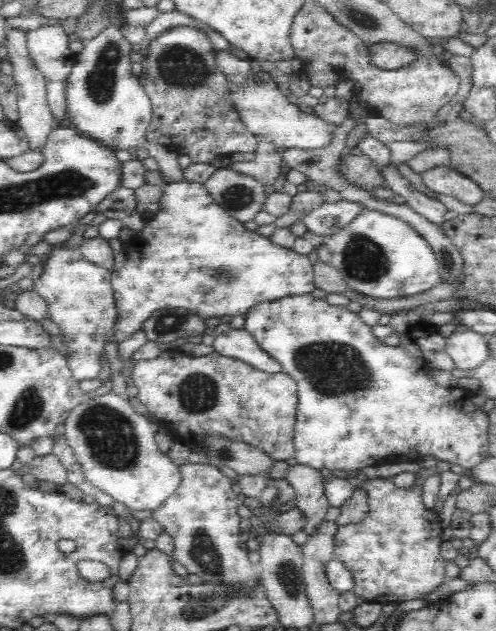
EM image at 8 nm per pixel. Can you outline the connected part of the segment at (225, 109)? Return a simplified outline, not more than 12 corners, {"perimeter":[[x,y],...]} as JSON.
{"perimeter":[[207,35],[145,42],[146,138],[192,163],[255,153]]}

